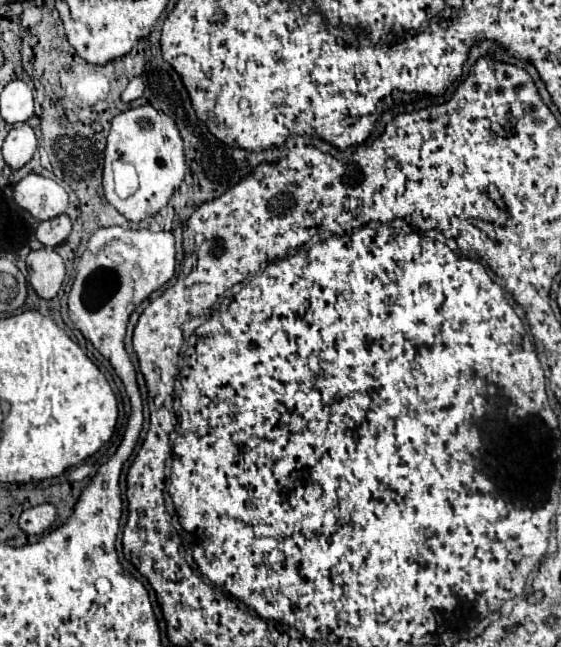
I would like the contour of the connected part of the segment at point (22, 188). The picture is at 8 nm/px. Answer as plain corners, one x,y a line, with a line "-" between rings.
35,173
27,175
15,185
13,195
15,195
15,203
25,211
29,211
39,221
53,219
65,213
67,209
65,189
57,181
47,179
43,175
35,175

